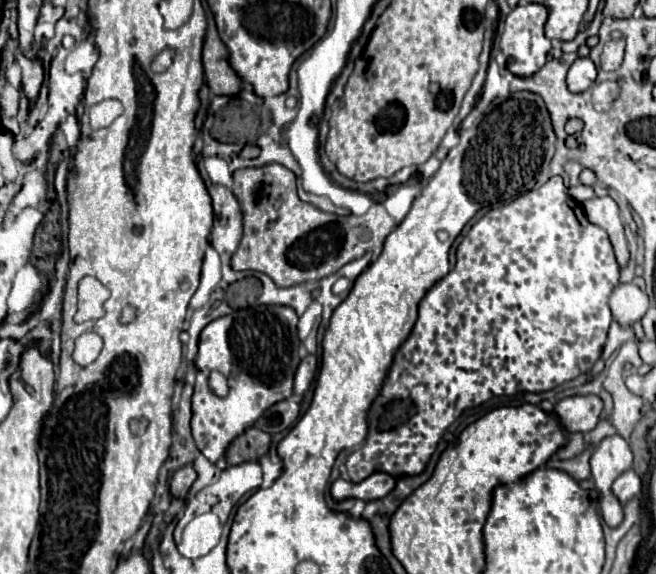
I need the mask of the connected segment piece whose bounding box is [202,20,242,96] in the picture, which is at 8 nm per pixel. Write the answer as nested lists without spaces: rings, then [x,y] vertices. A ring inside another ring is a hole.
[[[210,20],[204,46],[202,46],[202,64],[204,64],[204,78],[210,92],[218,96],[234,96],[242,88],[242,80],[228,64],[228,50],[222,44],[216,24]]]

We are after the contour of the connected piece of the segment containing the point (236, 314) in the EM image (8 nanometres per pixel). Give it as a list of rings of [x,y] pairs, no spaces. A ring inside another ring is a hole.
[[[256,306],[234,310],[206,324],[200,332],[196,366],[196,384],[192,394],[192,436],[198,450],[218,462],[226,452],[226,442],[252,426],[274,402],[292,396],[294,370],[298,368],[298,314],[290,306]],[[218,370],[228,380],[228,396],[220,398],[208,392],[208,372]]]

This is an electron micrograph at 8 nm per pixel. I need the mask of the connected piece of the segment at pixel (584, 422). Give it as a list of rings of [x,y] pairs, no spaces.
[[[594,394],[568,396],[554,406],[554,412],[568,432],[590,432],[598,424],[602,400]]]

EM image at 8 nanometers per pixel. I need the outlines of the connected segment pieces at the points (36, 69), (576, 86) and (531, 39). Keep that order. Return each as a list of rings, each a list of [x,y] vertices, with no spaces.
[[[20,52],[18,54],[18,64],[22,66],[22,86],[26,90],[26,96],[30,98],[30,102],[36,100],[38,96],[38,90],[40,90],[40,84],[42,84],[42,78],[44,78],[44,70],[42,70],[42,64],[40,60],[26,60],[24,54]]]
[[[576,58],[568,70],[568,90],[570,92],[584,92],[596,80],[597,70],[590,58]]]
[[[540,4],[516,6],[504,21],[504,31],[500,40],[500,52],[496,56],[498,66],[508,68],[516,76],[532,76],[546,64],[546,56],[551,50],[551,41],[544,36],[544,24],[548,18],[548,10]]]

